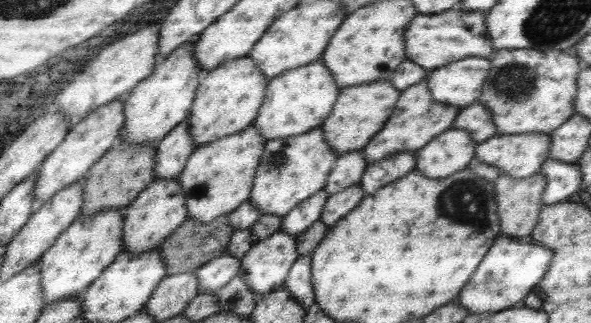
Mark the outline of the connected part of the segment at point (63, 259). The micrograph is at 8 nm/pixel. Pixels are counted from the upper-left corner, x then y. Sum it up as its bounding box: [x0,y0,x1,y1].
[36,211,122,306]

